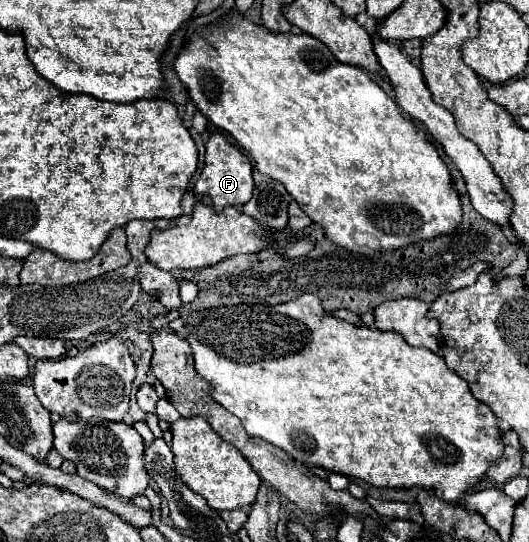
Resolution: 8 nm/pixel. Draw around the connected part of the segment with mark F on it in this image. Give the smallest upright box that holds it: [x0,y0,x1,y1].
[194,134,254,212]

